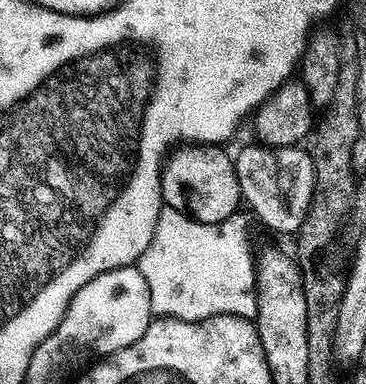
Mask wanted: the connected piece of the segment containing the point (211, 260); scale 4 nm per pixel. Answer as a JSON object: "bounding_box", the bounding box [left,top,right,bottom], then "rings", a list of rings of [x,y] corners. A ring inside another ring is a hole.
{"bounding_box":[138,206,256,321],"rings":[[[167,206],[161,207],[158,222],[155,224],[154,238],[151,240],[151,246],[140,256],[138,267],[143,277],[146,278],[147,284],[150,286],[151,310],[153,315],[157,317],[173,316],[177,320],[198,321],[204,320],[206,317],[218,315],[241,316],[244,319],[253,319],[256,315],[255,259],[254,252],[251,252],[250,244],[246,238],[246,220],[243,217],[243,213],[237,212],[230,218],[223,220],[220,224],[200,223],[187,213],[174,210]]]}

